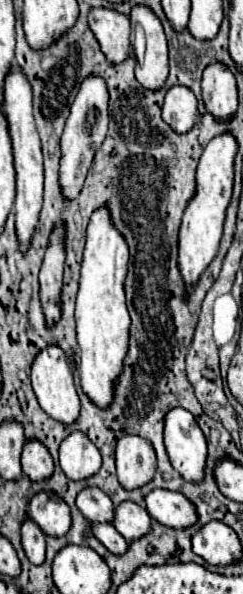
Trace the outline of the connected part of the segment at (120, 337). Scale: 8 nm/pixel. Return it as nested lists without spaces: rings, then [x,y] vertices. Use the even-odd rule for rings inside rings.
[[[97,210],[91,216],[87,228],[87,246],[81,262],[81,280],[77,294],[77,342],[81,348],[79,354],[79,374],[83,392],[97,406],[105,408],[111,402],[113,384],[123,368],[123,358],[127,352],[129,340],[129,312],[125,306],[123,280],[127,274],[129,248],[123,236],[109,222],[107,210]]]

